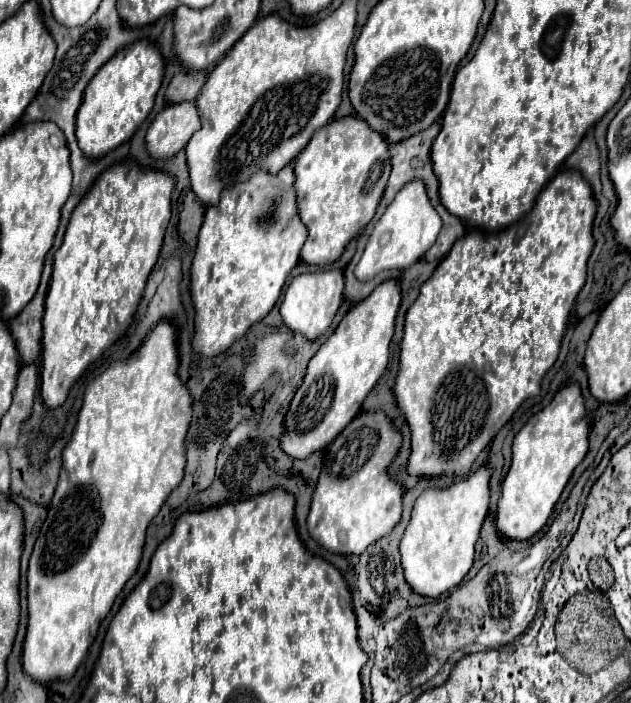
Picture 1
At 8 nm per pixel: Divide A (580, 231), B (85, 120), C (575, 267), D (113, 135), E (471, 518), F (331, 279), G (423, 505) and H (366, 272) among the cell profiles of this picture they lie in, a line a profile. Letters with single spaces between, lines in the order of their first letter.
A C
B D
E G
F
H

